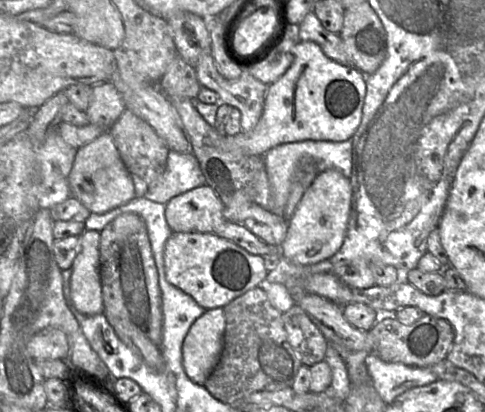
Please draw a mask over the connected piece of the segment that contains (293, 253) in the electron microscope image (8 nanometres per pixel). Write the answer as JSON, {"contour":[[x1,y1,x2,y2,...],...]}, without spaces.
{"contour":[[336,169,319,172,304,192,288,220,279,254,293,264,312,265,333,256,343,244,349,219,352,185,350,179]]}

